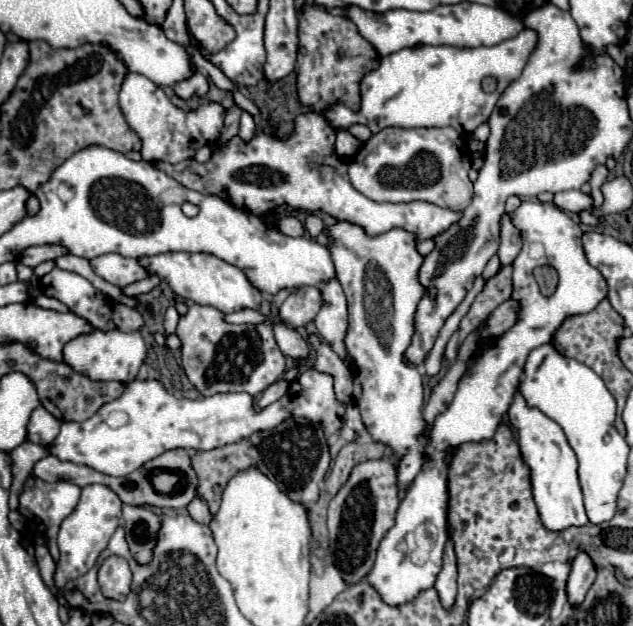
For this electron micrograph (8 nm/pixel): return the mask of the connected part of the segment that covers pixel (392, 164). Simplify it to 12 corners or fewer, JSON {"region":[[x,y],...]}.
{"region":[[384,128],[348,160],[374,202],[464,212],[470,150],[454,128]]}

